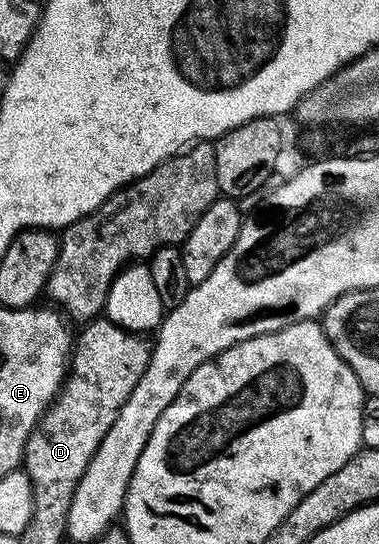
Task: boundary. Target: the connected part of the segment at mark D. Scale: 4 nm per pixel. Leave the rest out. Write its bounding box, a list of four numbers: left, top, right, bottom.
[24,317,152,506]

